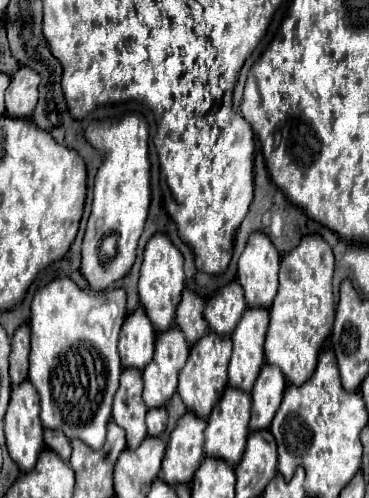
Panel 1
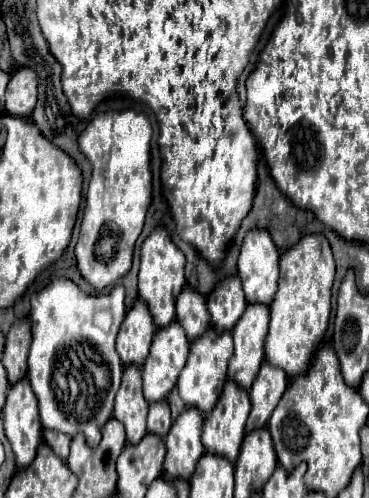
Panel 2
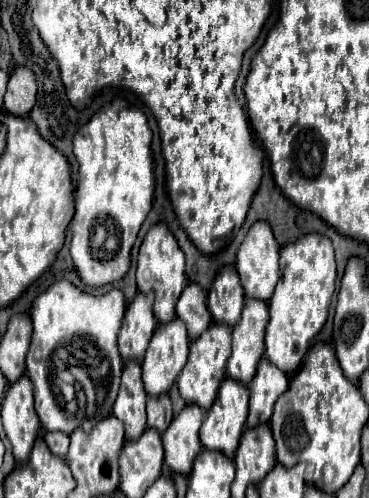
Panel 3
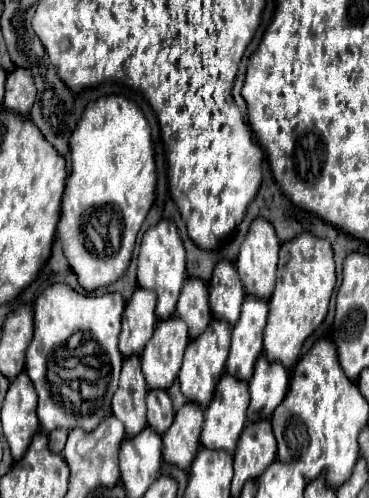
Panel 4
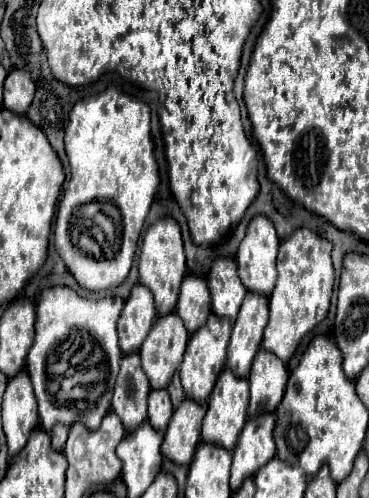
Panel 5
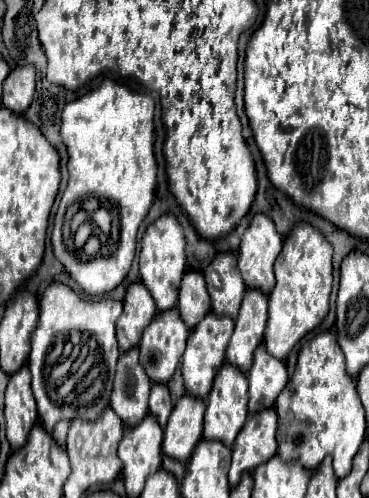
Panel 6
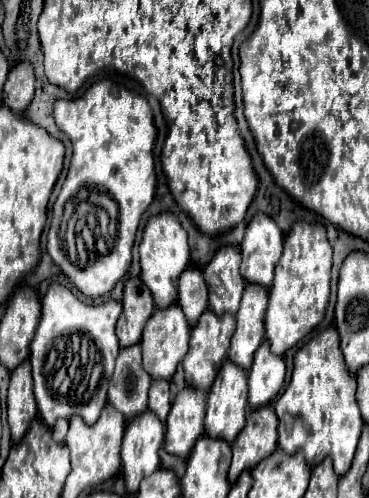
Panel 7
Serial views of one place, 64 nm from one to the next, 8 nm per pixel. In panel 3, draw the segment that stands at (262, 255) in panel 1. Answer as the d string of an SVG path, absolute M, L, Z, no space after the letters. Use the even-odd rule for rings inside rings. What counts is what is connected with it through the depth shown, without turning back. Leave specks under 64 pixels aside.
M258 220L240 244L236 270L242 280L248 298L268 302L272 298L274 286L280 278L278 272L280 246L268 222Z

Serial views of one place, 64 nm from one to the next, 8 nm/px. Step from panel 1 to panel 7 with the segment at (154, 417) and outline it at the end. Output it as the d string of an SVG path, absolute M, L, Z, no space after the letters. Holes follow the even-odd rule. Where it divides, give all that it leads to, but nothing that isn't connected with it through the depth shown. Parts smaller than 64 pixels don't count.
M152 380L150 388L150 410L164 422L170 410L170 382L168 380Z

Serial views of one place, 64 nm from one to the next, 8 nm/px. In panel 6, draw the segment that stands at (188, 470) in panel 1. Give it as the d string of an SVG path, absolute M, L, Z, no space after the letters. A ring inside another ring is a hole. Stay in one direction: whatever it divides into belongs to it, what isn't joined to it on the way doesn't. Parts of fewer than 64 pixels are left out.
M184 394L168 418L164 428L162 450L180 460L188 462L192 448L202 438L202 418L204 418L204 400L192 394Z

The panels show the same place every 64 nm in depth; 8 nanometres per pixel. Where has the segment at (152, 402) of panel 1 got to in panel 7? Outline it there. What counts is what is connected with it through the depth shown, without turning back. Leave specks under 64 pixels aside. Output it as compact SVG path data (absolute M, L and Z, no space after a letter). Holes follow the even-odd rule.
M174 302L168 308L156 308L152 316L148 318L148 324L142 332L142 360L144 368L152 378L166 378L170 380L176 372L176 366L182 362L182 358L188 352L188 338L190 338L190 324L184 320L184 312L180 312L180 306Z

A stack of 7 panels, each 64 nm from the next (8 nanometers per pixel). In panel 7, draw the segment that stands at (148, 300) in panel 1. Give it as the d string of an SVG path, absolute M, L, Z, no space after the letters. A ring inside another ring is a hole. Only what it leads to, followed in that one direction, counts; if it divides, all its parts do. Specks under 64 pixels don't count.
M162 212L148 218L142 232L142 242L140 242L140 264L142 264L140 278L150 288L156 300L154 304L158 308L166 308L168 304L172 304L176 300L178 276L190 264L190 248L188 248L186 230L180 226L178 218L172 212Z

